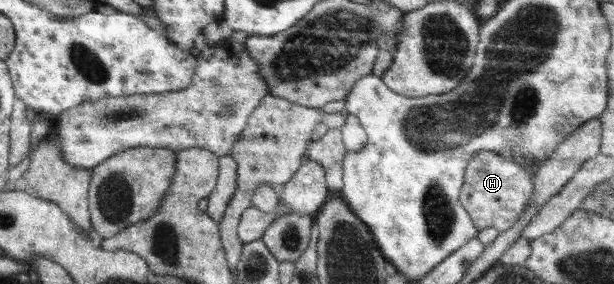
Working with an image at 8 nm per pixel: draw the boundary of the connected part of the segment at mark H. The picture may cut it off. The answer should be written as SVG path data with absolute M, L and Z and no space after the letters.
M478 151L469 160L459 202L479 230L495 228L499 233L513 227L532 199L535 188L533 177L507 155L492 151Z

